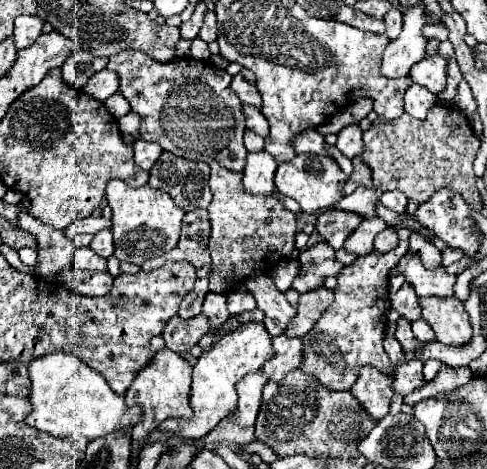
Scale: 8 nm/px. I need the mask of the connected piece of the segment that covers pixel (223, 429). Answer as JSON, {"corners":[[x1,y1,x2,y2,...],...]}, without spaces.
{"corners":[[262,370,246,374,238,382,238,408,232,416,222,420,210,434,206,434,200,444,210,444,214,442,228,442,232,446,242,446,254,442,254,422,256,414,262,402,262,388,268,382,264,378]]}

